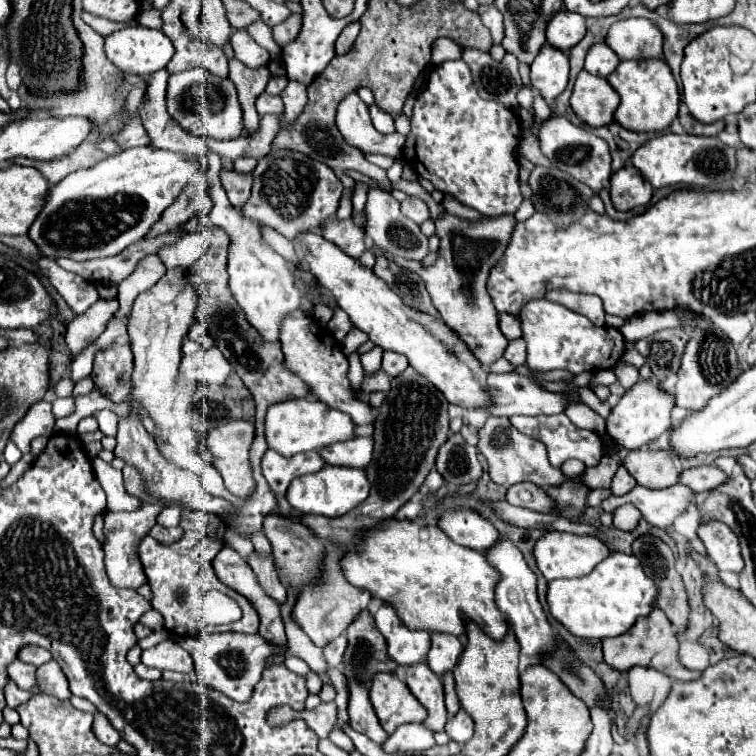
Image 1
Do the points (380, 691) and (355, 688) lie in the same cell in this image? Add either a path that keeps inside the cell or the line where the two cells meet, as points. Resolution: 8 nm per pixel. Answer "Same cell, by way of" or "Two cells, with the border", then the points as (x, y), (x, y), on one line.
Two cells, with the border (369, 688), (371, 704), (374, 706), (374, 711), (380, 720), (380, 725), (382, 725), (384, 731), (389, 736)

